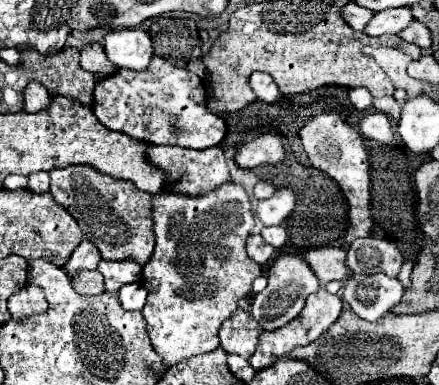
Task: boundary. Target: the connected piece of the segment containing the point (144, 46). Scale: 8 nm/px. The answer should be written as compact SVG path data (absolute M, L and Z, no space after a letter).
M116 29L106 33L104 51L116 67L144 69L152 59L152 41L142 29Z

